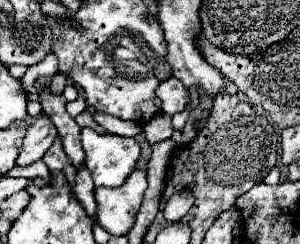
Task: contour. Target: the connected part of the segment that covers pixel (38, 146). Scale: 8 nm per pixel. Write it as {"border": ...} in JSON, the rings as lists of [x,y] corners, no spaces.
{"border":[[[41,111],[39,117],[35,119],[35,123],[27,129],[17,165],[25,167],[25,165],[31,165],[31,163],[39,161],[45,155],[45,151],[51,147],[55,137],[57,137],[55,125],[49,121],[49,115],[43,115],[43,111]]]}

